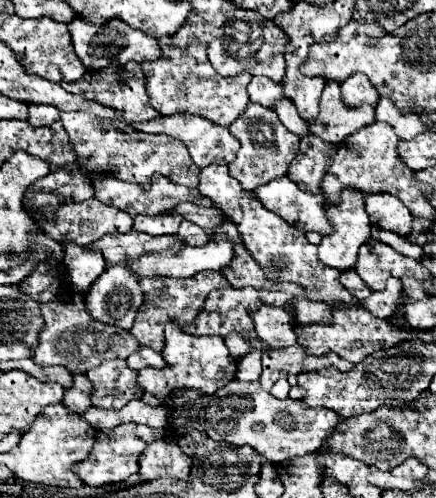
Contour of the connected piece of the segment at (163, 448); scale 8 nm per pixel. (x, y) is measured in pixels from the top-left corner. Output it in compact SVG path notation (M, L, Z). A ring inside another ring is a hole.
M137 425L139 437L147 441L147 451L139 457L139 475L141 481L153 481L161 477L187 479L191 471L191 457L181 451L181 447L165 439L161 429L151 429L145 425Z

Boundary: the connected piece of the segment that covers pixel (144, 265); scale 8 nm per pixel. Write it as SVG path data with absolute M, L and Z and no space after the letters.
M219 233L213 241L203 247L183 247L179 255L147 255L139 263L131 263L131 271L141 277L147 275L171 275L191 277L199 271L223 271L233 259L233 243L227 235Z

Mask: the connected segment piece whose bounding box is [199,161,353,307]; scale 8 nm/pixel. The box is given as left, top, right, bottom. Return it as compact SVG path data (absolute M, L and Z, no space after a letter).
M213 161L211 165L201 169L199 179L201 179L199 193L203 197L213 199L213 205L229 215L229 219L237 225L239 233L243 235L243 243L245 243L247 251L251 255L255 255L255 259L263 267L265 275L271 275L271 279L303 283L305 287L311 287L311 291L315 291L313 301L323 301L329 307L331 307L331 299L339 299L345 303L347 303L347 299L353 299L351 293L339 281L341 273L319 261L317 245L311 245L303 231L297 231L295 227L285 223L279 215L267 211L261 205L261 201L257 201L251 193L241 189L241 185L229 175L227 163Z

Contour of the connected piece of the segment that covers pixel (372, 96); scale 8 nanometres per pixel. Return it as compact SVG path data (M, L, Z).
M355 73L349 79L345 79L341 83L341 93L343 93L343 101L347 101L351 105L355 105L355 103L377 105L377 101L379 101L379 93L375 91L373 83L363 73Z

